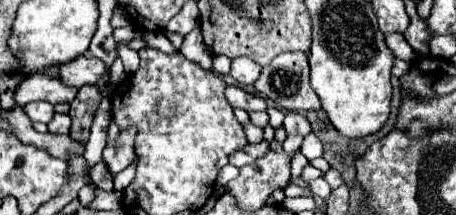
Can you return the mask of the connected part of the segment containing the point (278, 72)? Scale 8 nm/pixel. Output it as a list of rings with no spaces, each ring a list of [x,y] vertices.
[[[282,53],[282,55],[278,55],[268,67],[262,69],[254,87],[264,97],[274,101],[278,107],[284,107],[284,109],[294,111],[294,113],[320,111],[322,109],[318,95],[310,87],[310,71],[308,71],[308,55],[306,53]]]

